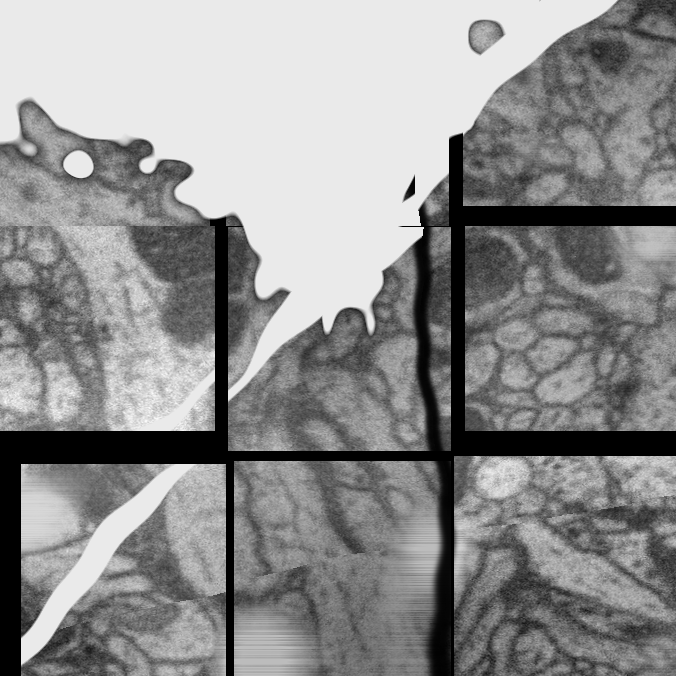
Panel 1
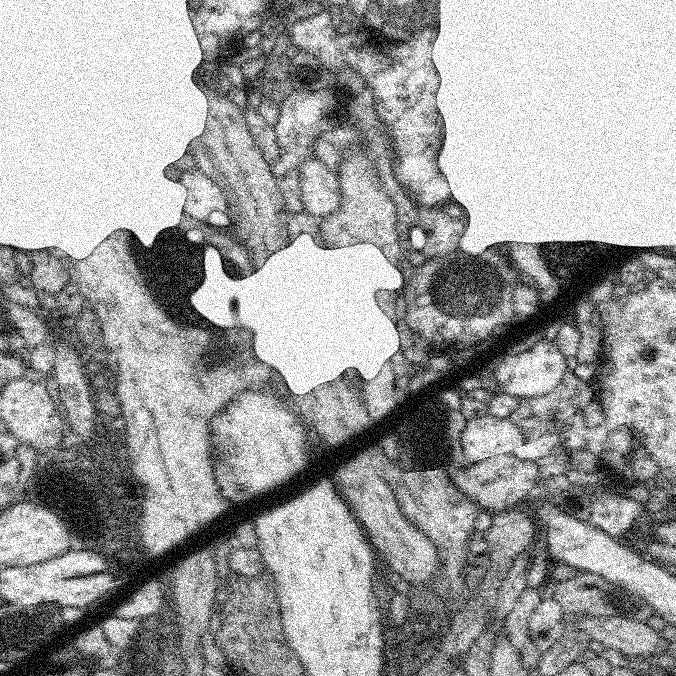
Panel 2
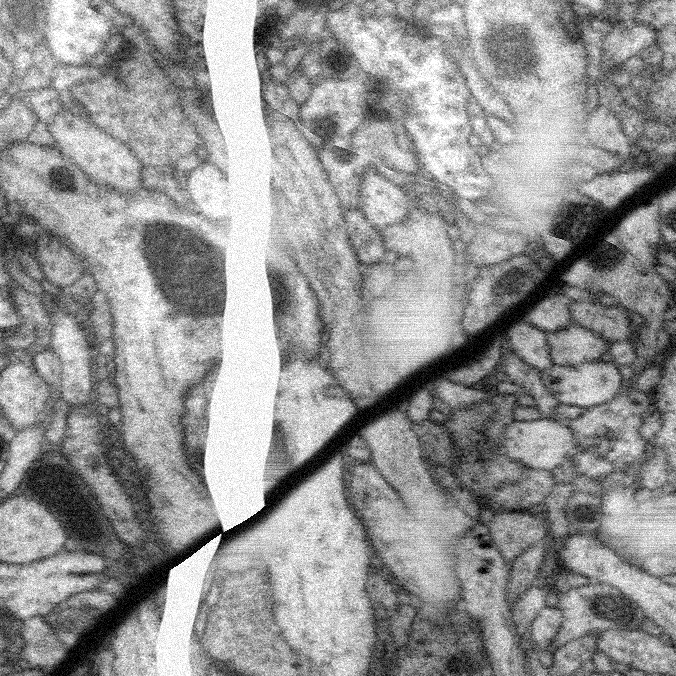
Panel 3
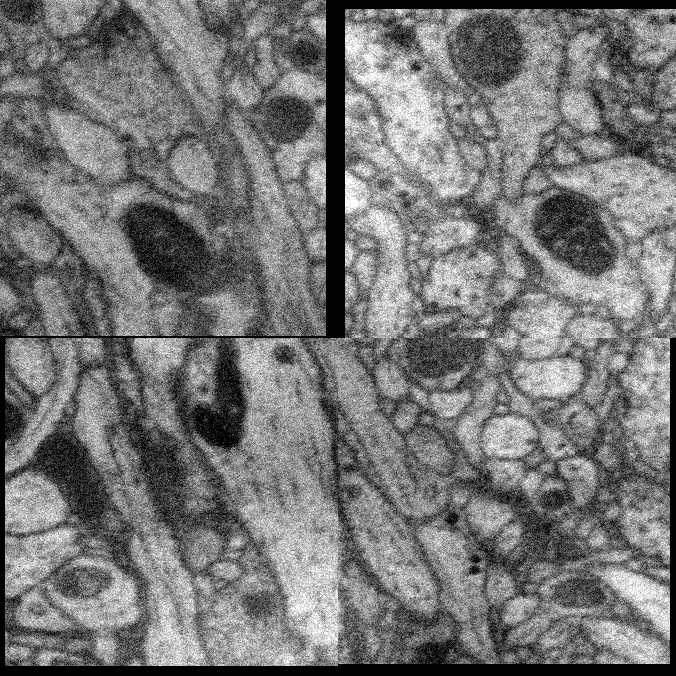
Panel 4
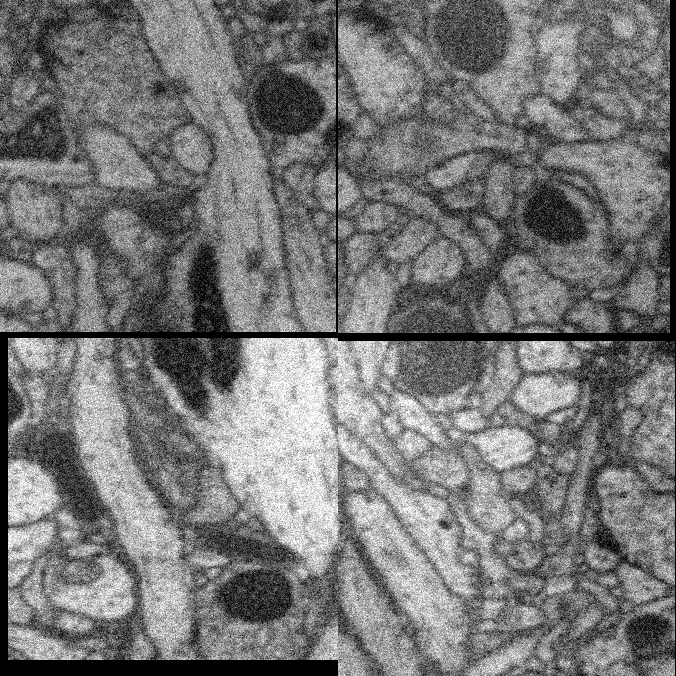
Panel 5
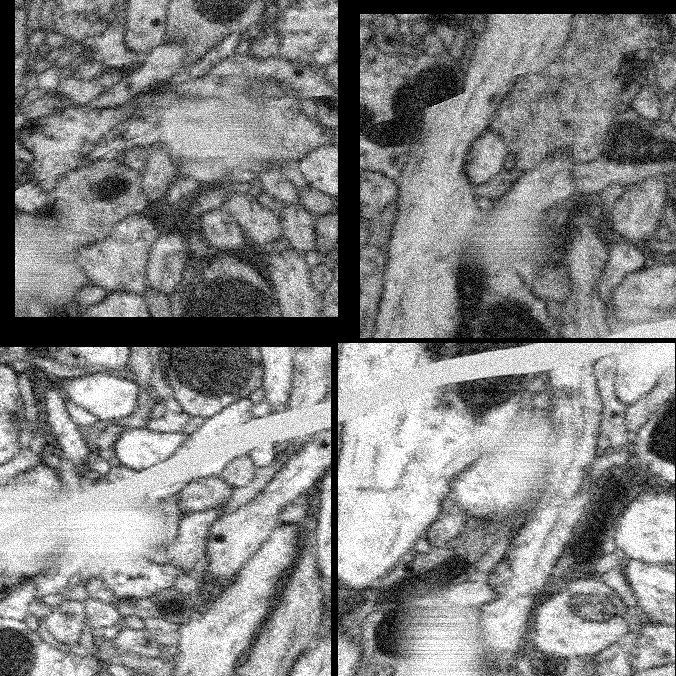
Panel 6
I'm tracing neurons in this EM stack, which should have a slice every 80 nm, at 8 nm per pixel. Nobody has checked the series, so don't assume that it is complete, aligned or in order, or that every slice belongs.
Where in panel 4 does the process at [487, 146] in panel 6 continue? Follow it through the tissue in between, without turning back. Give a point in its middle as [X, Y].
[192, 166]

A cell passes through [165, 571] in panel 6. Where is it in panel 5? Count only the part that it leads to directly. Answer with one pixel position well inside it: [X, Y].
[524, 558]

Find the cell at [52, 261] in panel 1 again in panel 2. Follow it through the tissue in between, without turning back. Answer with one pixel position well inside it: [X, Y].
[50, 275]

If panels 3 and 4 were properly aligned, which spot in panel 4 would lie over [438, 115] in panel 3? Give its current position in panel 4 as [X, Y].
[422, 116]

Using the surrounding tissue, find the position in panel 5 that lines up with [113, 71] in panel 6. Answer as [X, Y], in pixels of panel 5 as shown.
[584, 104]

